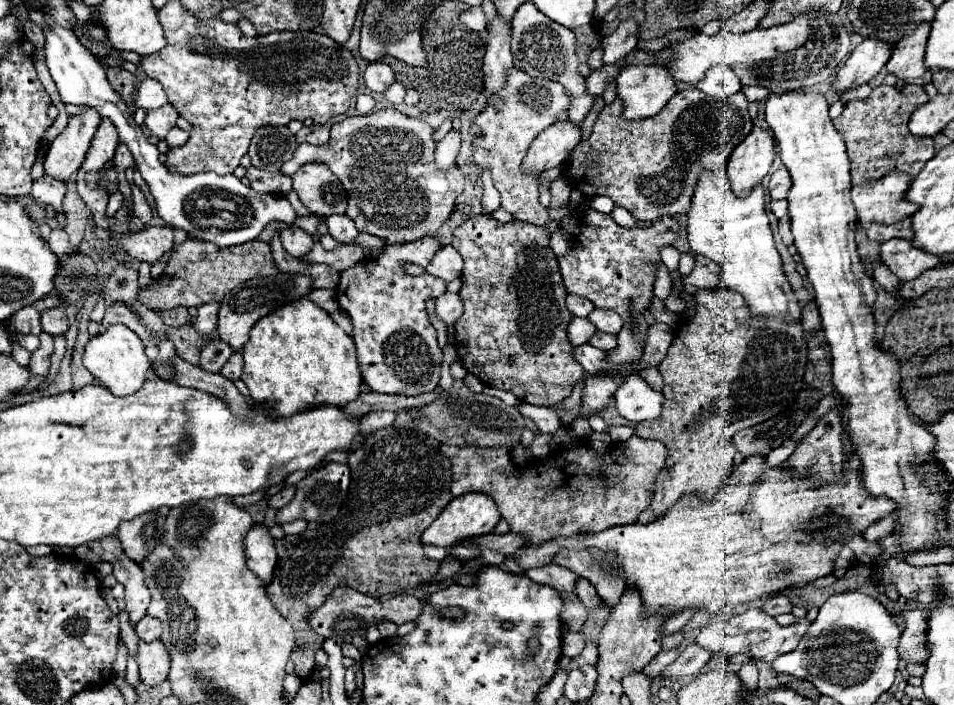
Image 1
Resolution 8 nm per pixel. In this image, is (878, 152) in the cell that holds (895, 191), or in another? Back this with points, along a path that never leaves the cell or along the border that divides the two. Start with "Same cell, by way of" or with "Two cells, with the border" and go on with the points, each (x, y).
Two cells, with the border (852, 186), (868, 185), (896, 170), (902, 171), (914, 178)

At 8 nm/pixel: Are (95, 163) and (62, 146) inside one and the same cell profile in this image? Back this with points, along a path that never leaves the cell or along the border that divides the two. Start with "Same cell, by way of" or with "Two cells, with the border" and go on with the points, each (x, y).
Two cells, with the border (81, 168), (102, 118)

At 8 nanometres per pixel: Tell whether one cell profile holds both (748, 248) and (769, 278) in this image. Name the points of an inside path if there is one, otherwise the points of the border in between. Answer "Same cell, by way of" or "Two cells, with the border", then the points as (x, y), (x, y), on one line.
Same cell, by way of (754, 264)

